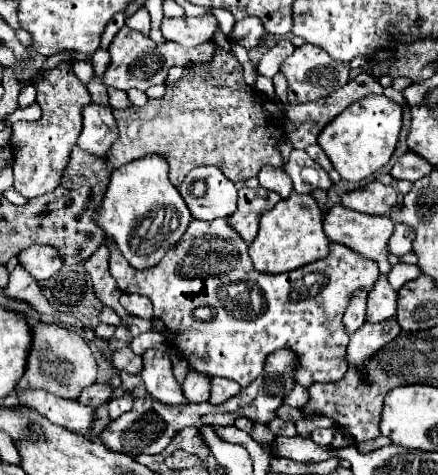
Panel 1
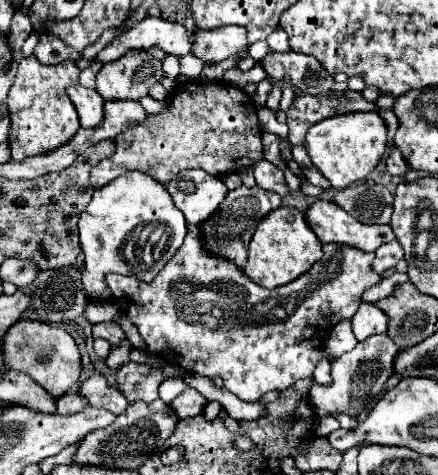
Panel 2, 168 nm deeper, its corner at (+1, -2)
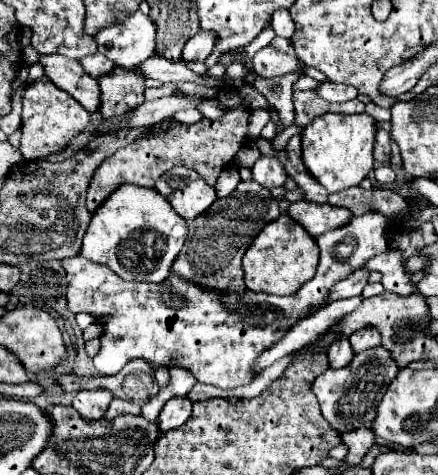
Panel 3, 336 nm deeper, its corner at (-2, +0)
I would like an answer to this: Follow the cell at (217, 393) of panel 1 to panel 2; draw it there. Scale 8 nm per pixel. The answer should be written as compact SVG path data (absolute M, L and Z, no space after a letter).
M127 362L117 370L117 390L127 396L127 402L153 402L157 400L159 384L175 374L183 376L183 372L175 368L151 370L149 366Z

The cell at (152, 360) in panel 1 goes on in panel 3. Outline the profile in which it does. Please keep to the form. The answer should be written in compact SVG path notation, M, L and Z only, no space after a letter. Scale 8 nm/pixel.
M126 184L114 190L114 194L92 214L80 254L88 260L106 264L120 278L162 282L170 274L170 268L186 242L186 234L186 220L168 206L168 200L164 200L162 194L156 194L156 188Z

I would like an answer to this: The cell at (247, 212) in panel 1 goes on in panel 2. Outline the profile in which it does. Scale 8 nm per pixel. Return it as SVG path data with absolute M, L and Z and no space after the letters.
M239 186L231 192L227 192L225 200L219 204L217 212L213 212L213 216L209 216L209 220L201 222L197 228L203 234L203 244L205 250L211 252L213 256L221 256L223 260L233 260L233 264L237 264L237 268L243 270L245 262L247 262L247 246L251 242L251 236L257 228L255 222L261 222L265 214L269 214L271 210L281 206L281 196L273 194L273 192L265 192L261 188L247 188L247 186Z

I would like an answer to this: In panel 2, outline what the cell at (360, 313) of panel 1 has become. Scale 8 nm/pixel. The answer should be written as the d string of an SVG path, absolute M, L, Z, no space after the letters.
M341 320L341 324L337 324L333 328L333 332L329 332L329 336L325 336L325 352L329 352L329 356L333 356L333 360L337 360L341 354L353 350L355 346L357 346L357 340L351 332L349 320Z

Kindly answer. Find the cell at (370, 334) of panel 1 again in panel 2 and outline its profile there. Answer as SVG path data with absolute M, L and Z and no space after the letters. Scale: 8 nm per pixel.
M375 334L367 338L365 342L359 342L351 352L343 354L339 360L331 362L331 386L319 386L313 384L309 392L311 408L317 416L327 414L347 414L351 418L357 418L367 402L375 400L387 382L387 378L393 374L393 360L397 354L397 346L389 340L387 334Z

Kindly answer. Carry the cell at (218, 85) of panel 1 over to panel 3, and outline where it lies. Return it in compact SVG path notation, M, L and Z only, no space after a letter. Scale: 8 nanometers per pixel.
M238 104L226 110L222 120L202 118L196 124L180 124L180 122L158 122L154 126L154 134L148 138L138 138L132 144L116 150L110 158L98 166L90 188L86 206L94 212L118 186L136 184L144 188L154 188L156 180L174 166L186 166L196 170L206 182L214 184L224 166L234 162L236 154L248 142L248 118L250 108L246 104Z

